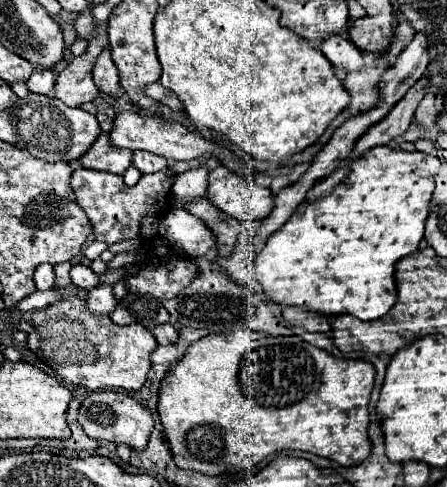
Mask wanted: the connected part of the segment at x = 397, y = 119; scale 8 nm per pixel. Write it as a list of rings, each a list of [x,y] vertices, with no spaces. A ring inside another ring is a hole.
[[[421,79],[417,81],[417,85],[413,85],[407,95],[389,111],[389,117],[385,117],[383,121],[379,121],[377,125],[373,125],[369,129],[369,133],[365,133],[357,143],[355,143],[355,157],[365,153],[367,149],[371,147],[377,147],[377,145],[387,145],[389,141],[393,141],[395,137],[403,135],[411,121],[413,121],[413,115],[415,115],[415,109],[417,105],[421,103],[421,99],[425,97],[425,89],[429,87],[427,79]]]

